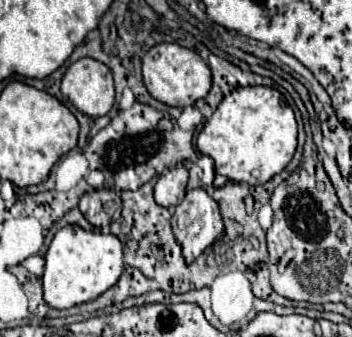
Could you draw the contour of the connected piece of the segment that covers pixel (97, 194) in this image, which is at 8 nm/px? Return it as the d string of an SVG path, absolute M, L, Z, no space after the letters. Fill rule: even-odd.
M91 189L79 203L85 219L95 227L109 227L121 215L121 195L115 189Z

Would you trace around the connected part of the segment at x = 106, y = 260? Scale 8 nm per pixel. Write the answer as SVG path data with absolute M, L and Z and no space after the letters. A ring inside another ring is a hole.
M79 225L59 229L45 253L43 293L45 301L55 309L67 309L91 301L113 287L123 271L123 245L119 237L101 231L85 231Z

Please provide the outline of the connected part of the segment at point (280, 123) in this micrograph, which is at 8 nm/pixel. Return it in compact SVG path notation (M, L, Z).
M239 87L231 91L207 119L197 149L215 161L215 171L231 181L261 185L281 173L297 147L297 121L287 99L273 87Z

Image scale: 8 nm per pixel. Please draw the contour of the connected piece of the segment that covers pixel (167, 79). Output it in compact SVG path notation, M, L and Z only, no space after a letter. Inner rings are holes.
M159 43L153 45L143 57L143 83L147 91L161 103L173 107L195 105L197 99L205 97L211 89L211 69L199 57L197 51L181 47L177 43Z

